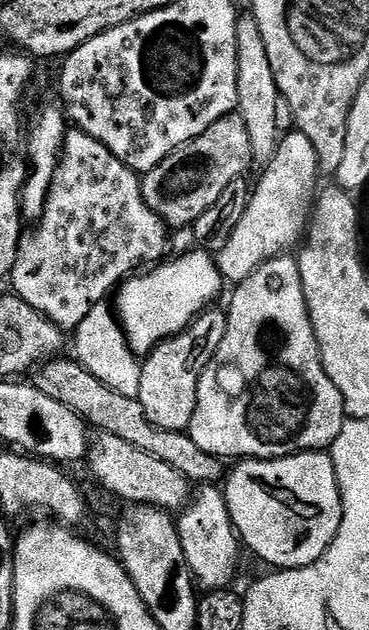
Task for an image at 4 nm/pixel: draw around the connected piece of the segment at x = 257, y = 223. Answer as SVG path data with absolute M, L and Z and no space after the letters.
M294 130L284 133L277 153L269 164L264 165L262 172L265 173L261 181L252 189L243 222L235 226L231 242L227 242L227 246L223 246L223 250L215 256L222 278L233 286L242 284L248 276L255 274L255 270L259 270L259 266L282 255L306 235L315 197L319 192L315 146L311 146L307 134L302 132Z

